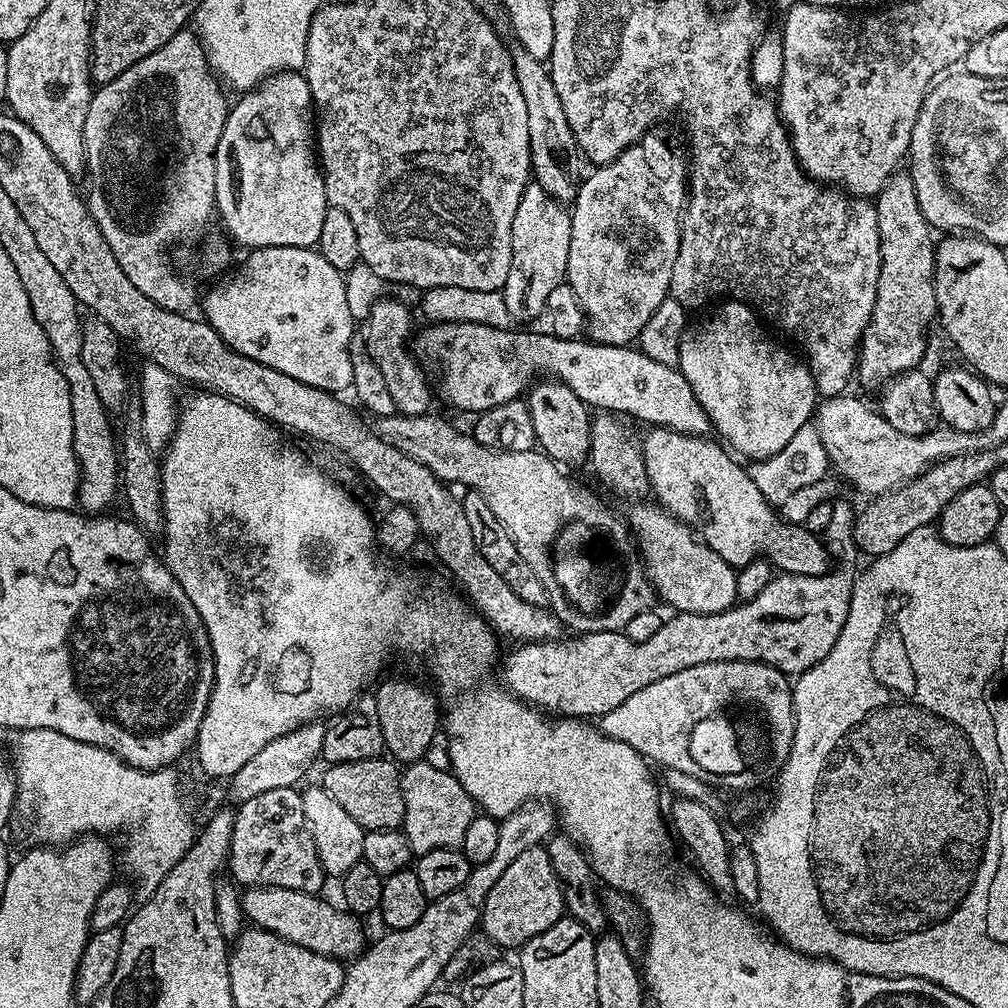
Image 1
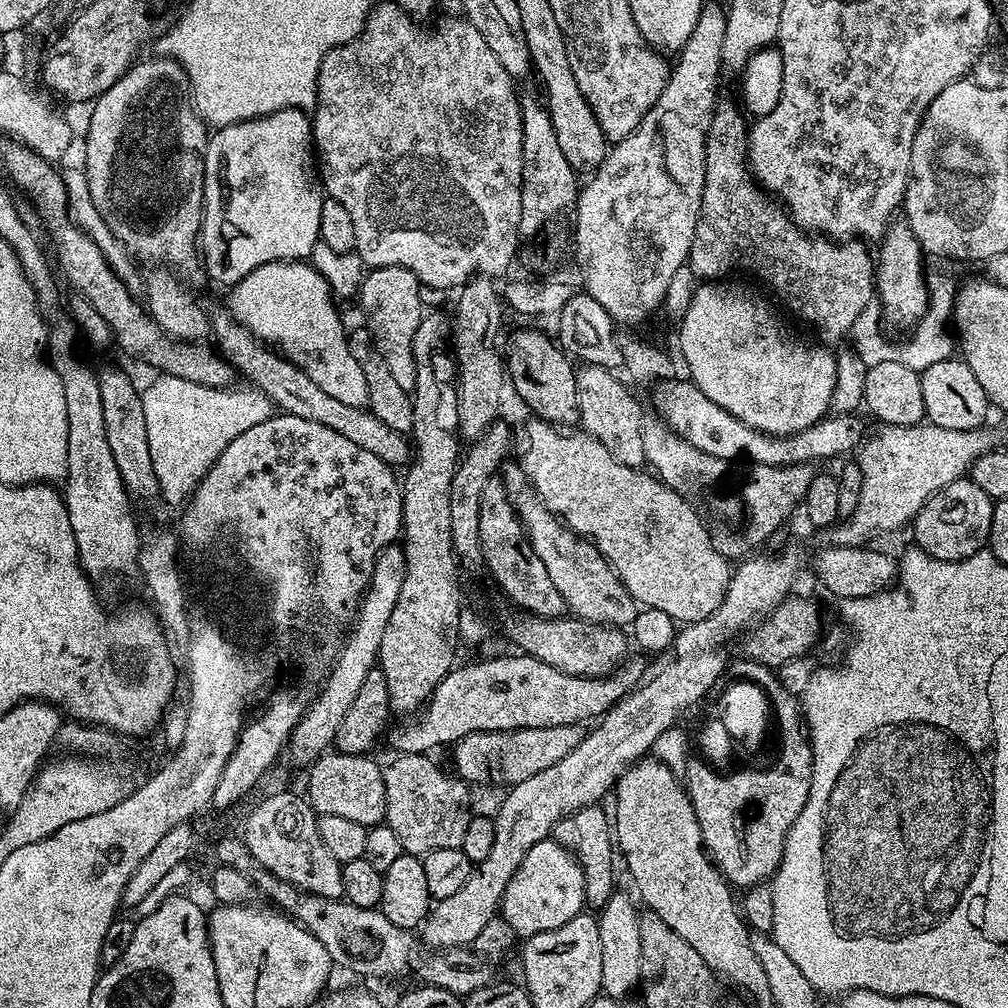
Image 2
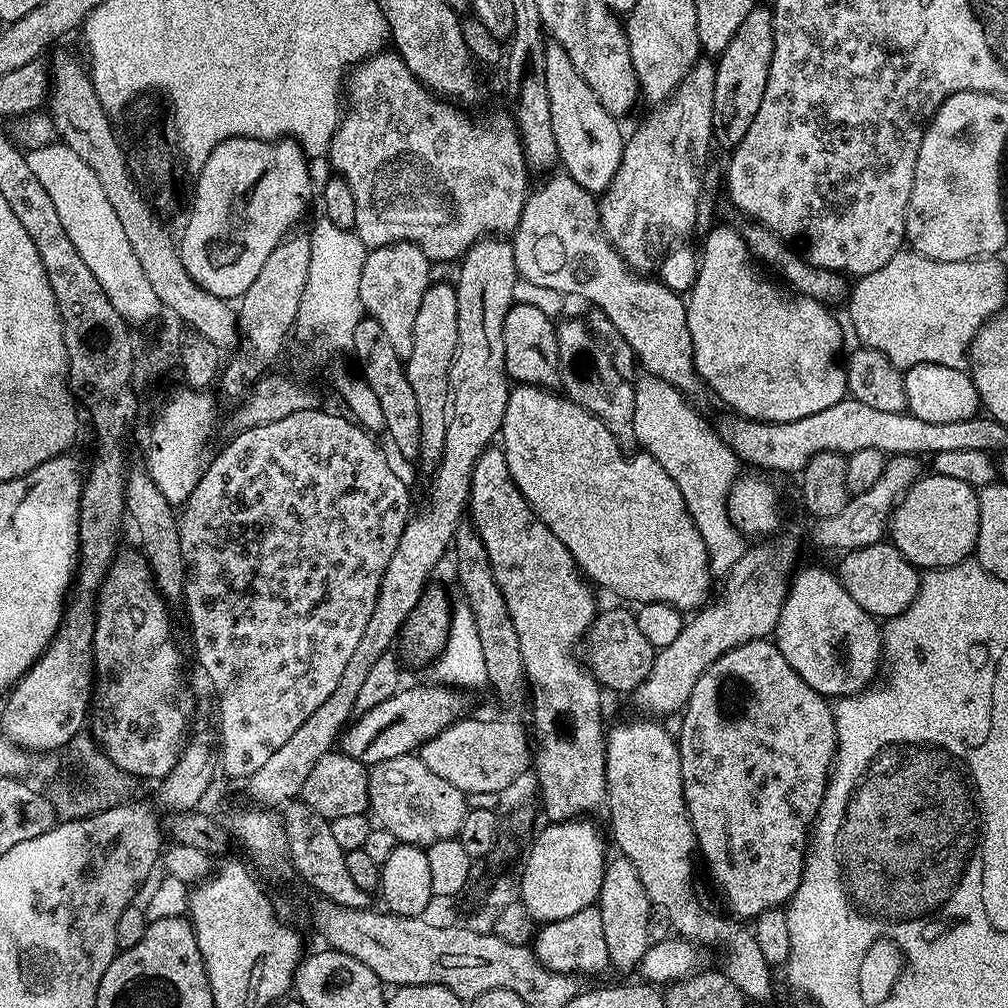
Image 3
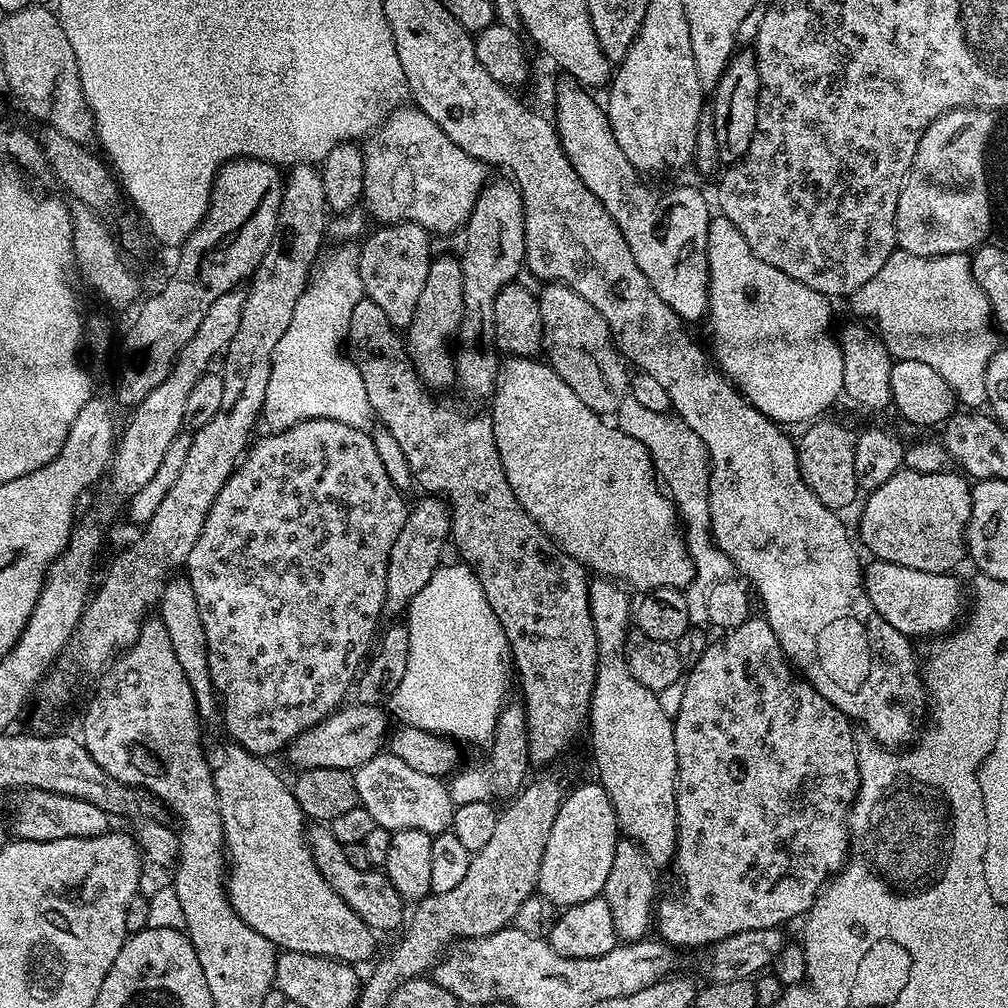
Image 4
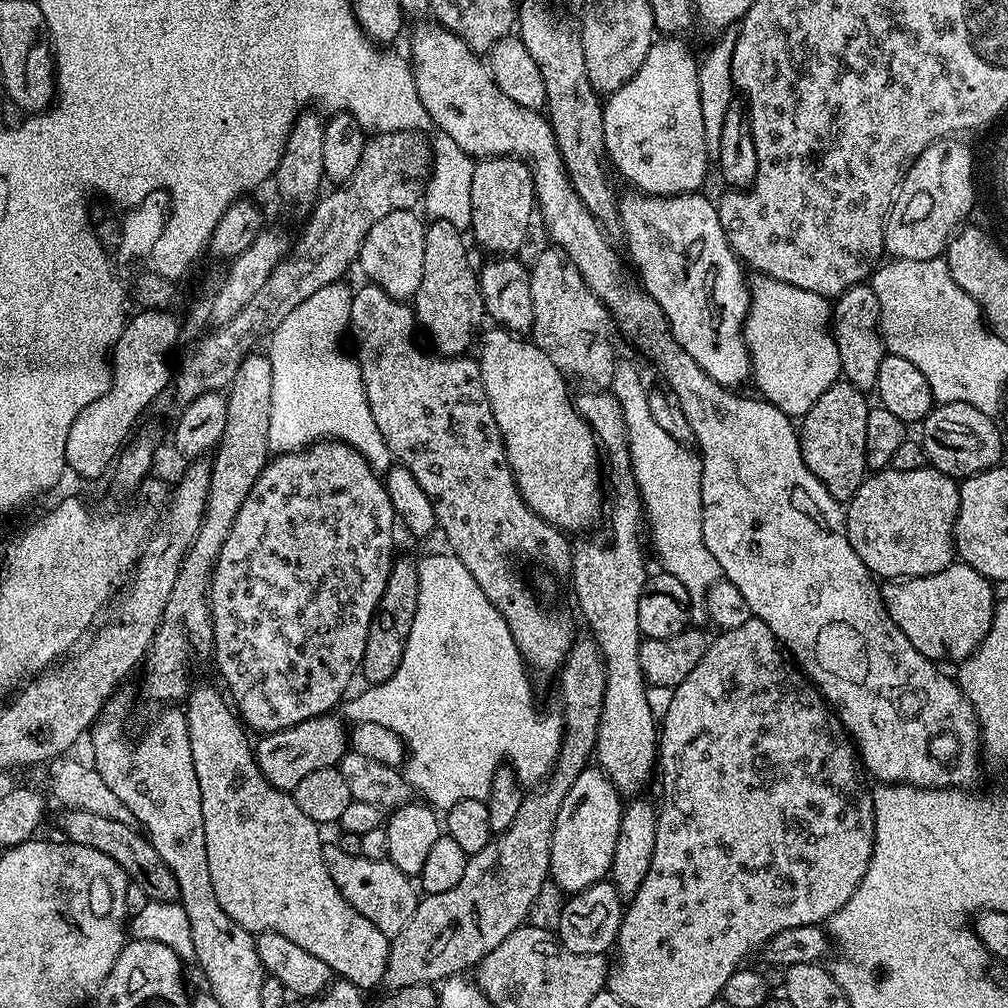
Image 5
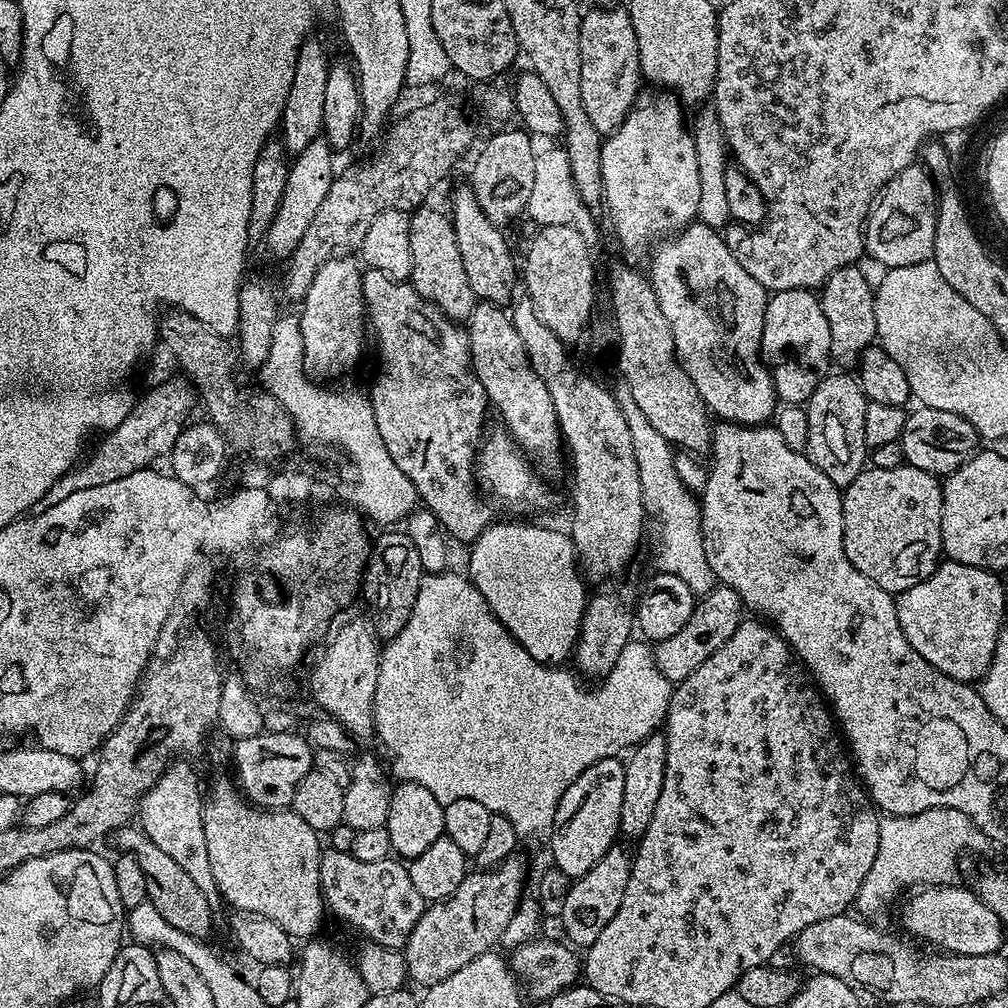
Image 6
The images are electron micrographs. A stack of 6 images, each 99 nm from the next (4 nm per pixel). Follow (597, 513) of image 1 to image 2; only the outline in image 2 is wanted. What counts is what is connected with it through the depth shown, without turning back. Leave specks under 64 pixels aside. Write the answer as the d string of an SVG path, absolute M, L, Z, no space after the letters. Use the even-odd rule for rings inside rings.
M227 307L210 316L210 332L214 337L215 347L221 356L232 365L237 373L245 376L249 385L255 386L269 397L273 405L281 413L298 418L310 418L310 422L322 422L322 426L330 426L338 434L343 434L349 442L362 446L362 450L370 450L370 454L378 454L389 466L407 465L410 460L410 440L400 433L399 427L391 428L382 422L367 408L346 406L346 402L338 402L331 394L326 394L322 386L304 373L302 369L274 351L269 345L259 341L251 332L245 330L235 318L228 313ZM524 486L517 496L515 493L514 507L528 544L542 560L550 582L554 582L554 590L562 594L565 609L571 615L595 624L631 625L638 611L636 599L628 593L618 574L608 565L607 558L600 555L592 541L567 531L531 487Z

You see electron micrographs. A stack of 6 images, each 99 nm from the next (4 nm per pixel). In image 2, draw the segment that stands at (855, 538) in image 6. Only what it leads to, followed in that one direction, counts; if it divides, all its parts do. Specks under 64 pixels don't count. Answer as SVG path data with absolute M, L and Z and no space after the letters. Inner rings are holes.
M970 478L950 482L916 511L911 521L915 547L939 560L965 560L985 551L990 538L993 501Z

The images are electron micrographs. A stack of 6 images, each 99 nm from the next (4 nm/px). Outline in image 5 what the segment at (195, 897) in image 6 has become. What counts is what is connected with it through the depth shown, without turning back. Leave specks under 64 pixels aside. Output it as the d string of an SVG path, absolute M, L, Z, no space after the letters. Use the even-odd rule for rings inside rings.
M68 810L64 815L64 832L73 844L90 846L118 862L133 884L140 884L146 890L149 901L179 901L180 891L174 874L170 874L170 866L162 862L158 850L150 843L143 831L116 822L114 818L102 818L99 814L90 814L86 810Z

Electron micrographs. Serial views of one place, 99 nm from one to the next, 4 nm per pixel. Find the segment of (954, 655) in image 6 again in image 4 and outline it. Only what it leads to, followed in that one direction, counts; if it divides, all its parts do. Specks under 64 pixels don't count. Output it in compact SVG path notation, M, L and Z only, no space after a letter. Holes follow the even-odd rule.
M873 559L872 565L863 569L864 573L864 589L870 598L870 602L874 606L874 610L878 610L878 614L882 614L882 618L886 618L886 622L890 622L890 626L894 626L894 630L901 632L903 636L909 638L917 638L916 636L928 636L927 638L939 638L955 629L958 621L961 619L962 613L965 611L966 603L964 604L964 596L966 600L966 592L960 589L960 584L955 580L955 575L947 572L939 572L938 574L930 574L926 570L910 570L910 566L894 566L894 562L886 562L885 560Z

